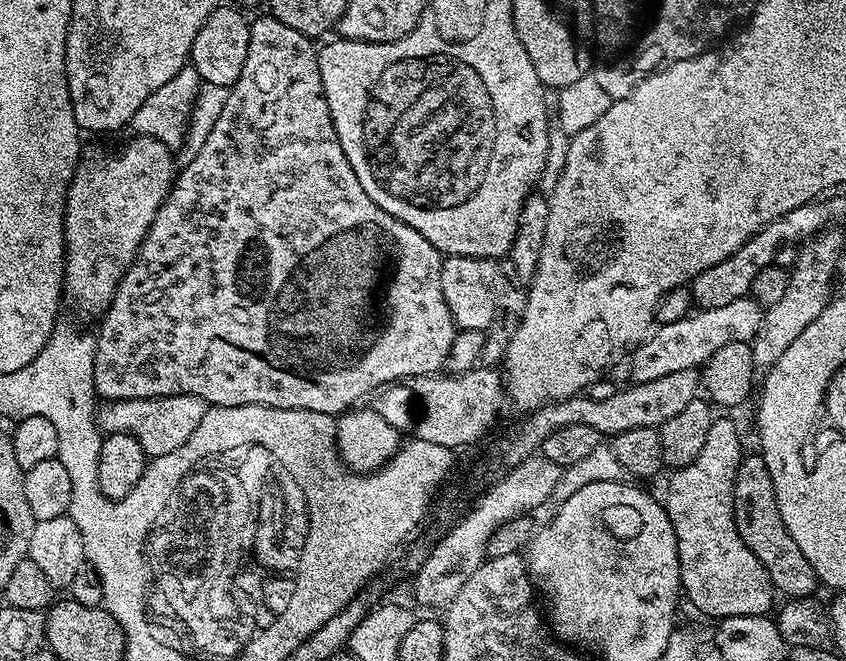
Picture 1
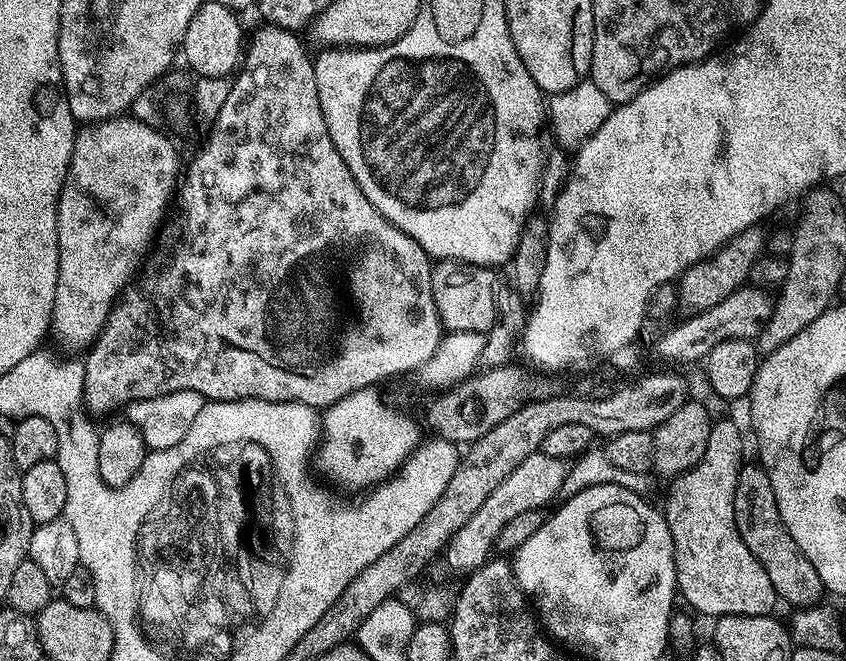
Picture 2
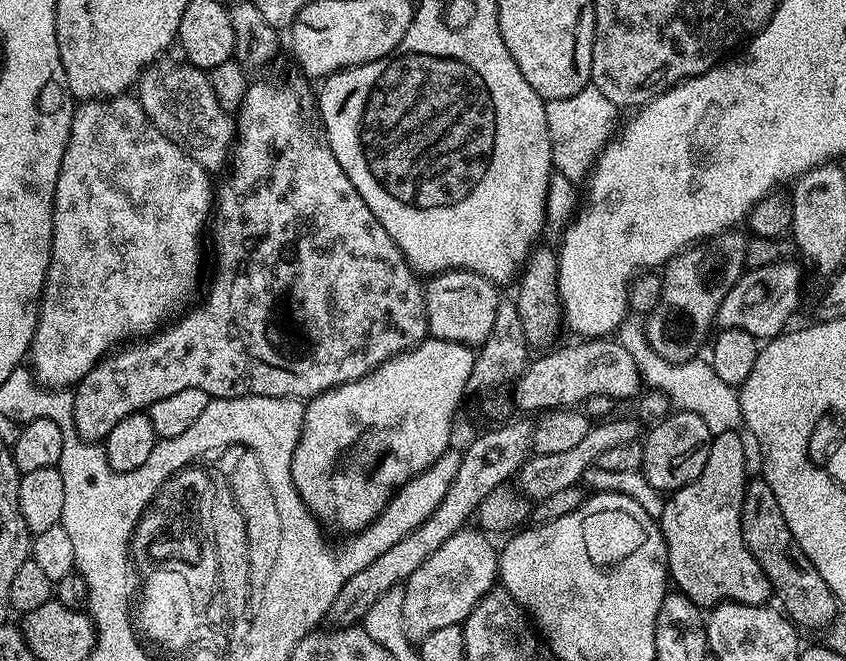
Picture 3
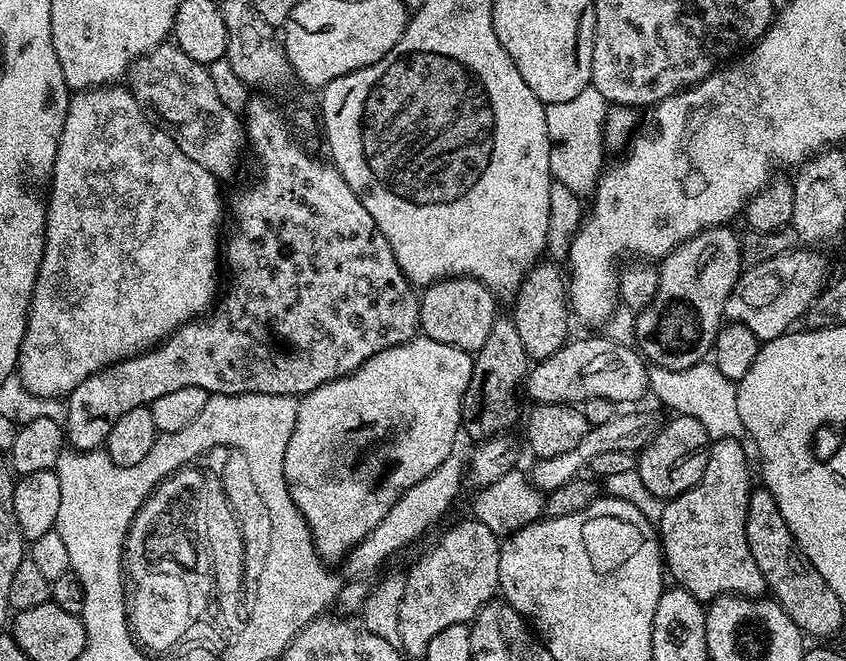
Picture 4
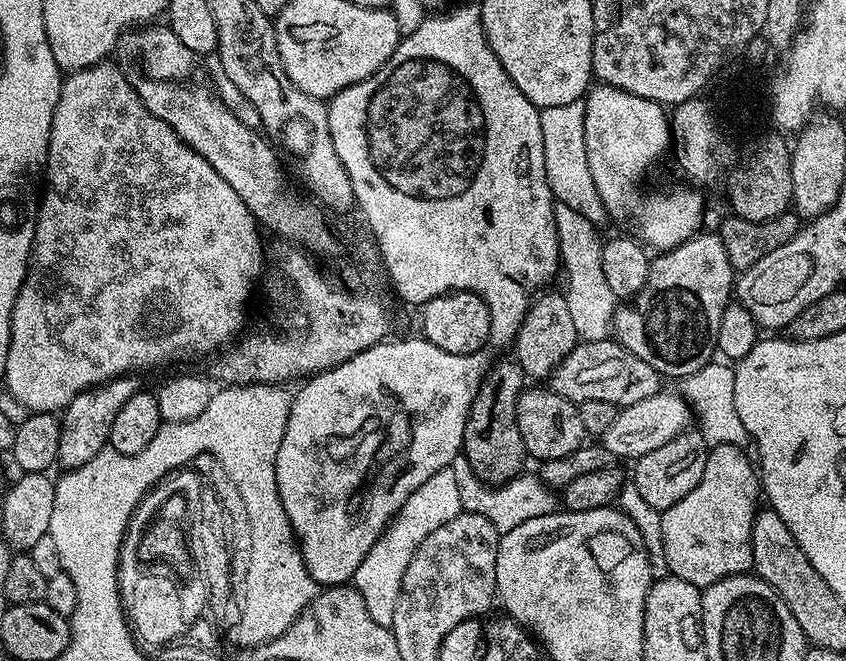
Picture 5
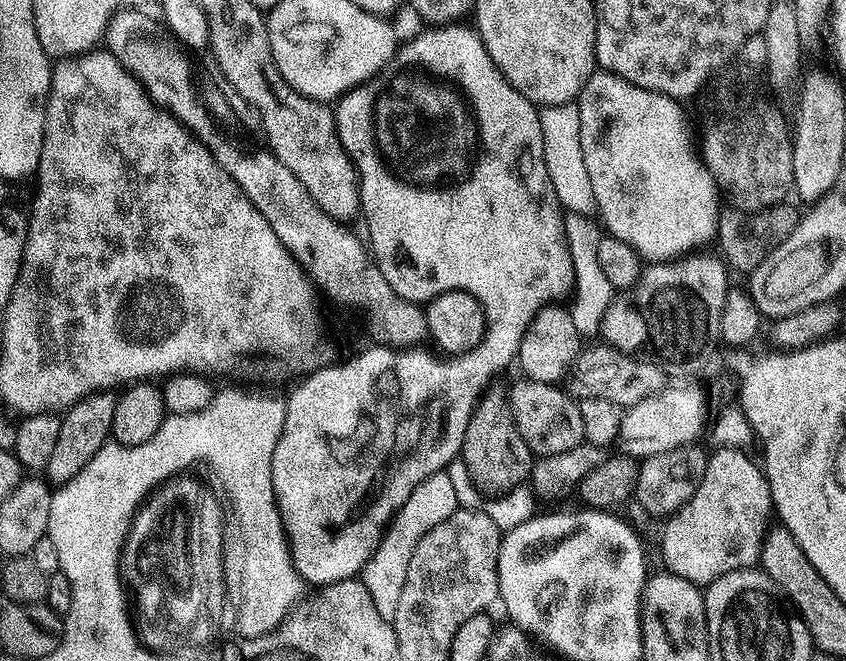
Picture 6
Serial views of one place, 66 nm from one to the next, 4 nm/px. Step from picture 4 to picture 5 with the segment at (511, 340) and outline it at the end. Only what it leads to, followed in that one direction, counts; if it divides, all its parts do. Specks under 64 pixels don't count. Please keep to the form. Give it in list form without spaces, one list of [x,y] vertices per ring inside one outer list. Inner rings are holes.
[[[515,359],[500,360],[484,374],[484,381],[474,394],[474,402],[466,418],[462,453],[478,479],[487,485],[505,484],[519,476],[526,461],[522,434],[516,421],[516,403],[526,387],[526,377]]]

